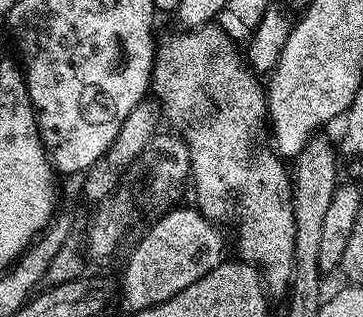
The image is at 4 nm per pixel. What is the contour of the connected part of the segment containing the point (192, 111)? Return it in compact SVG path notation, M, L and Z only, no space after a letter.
M214 23L201 25L200 28L188 28L186 30L178 30L172 36L167 36L157 44L157 51L154 54L153 63L151 65L151 82L150 91L155 92L154 99L157 101L158 107L161 109L161 116L164 121L167 120L175 128L183 131L183 140L187 143L185 153L187 161L190 164L189 183L195 187L194 207L198 208L201 215L207 217L208 220L218 222L220 225L235 224L235 248L239 251L238 259L245 264L254 264L259 269L264 285L272 297L286 297L289 292L291 283L291 275L295 271L295 219L293 218L293 180L289 175L287 168L282 159L270 147L259 149L259 127L267 124L267 93L264 85L261 83L260 77L249 67L248 62L235 49L235 44L222 32L219 28L214 28Z

